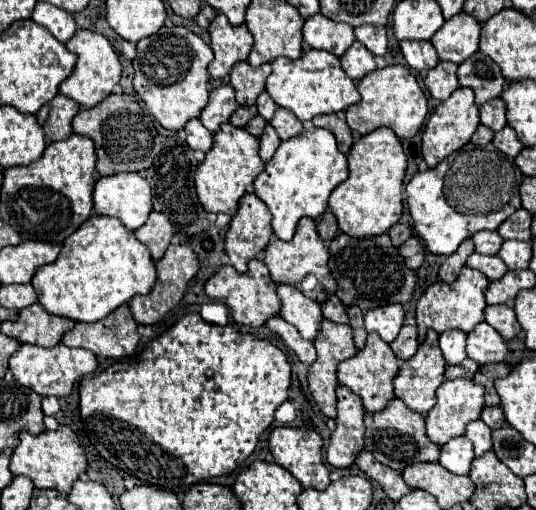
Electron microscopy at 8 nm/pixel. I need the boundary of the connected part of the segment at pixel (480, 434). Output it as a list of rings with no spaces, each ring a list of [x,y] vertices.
[[[480,419],[468,423],[466,437],[472,441],[476,457],[482,457],[486,451],[492,449],[492,429],[484,421],[480,421]]]

